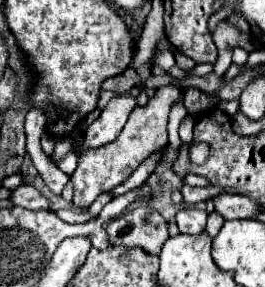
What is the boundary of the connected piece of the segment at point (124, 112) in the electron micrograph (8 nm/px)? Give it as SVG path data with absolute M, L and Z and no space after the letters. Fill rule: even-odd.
M131 95L113 97L107 103L107 107L103 109L103 113L99 115L99 119L93 125L89 125L89 129L85 131L85 143L83 143L83 147L79 151L89 149L89 147L107 145L115 137L119 137L119 133L123 131L123 125L127 123L129 113L135 107L137 107L137 101Z

